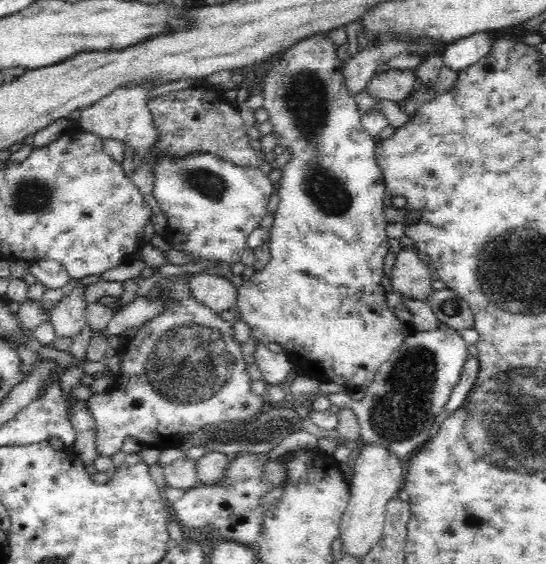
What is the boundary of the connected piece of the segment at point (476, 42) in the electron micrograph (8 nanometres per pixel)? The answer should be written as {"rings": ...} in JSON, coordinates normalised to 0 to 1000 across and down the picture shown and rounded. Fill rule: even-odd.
{"rings":[[[875,55],[853,67],[844,67],[815,80],[806,96],[811,117],[839,128],[855,117],[875,110],[877,103],[890,99],[903,80],[892,55]]]}

